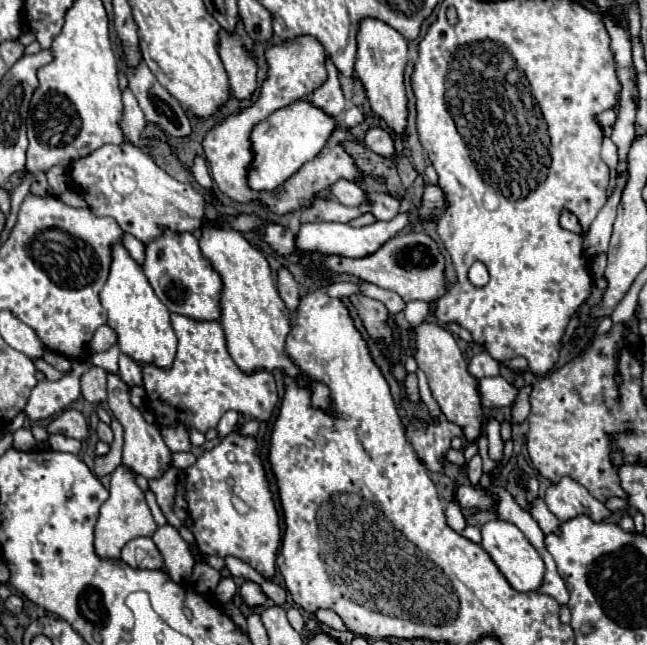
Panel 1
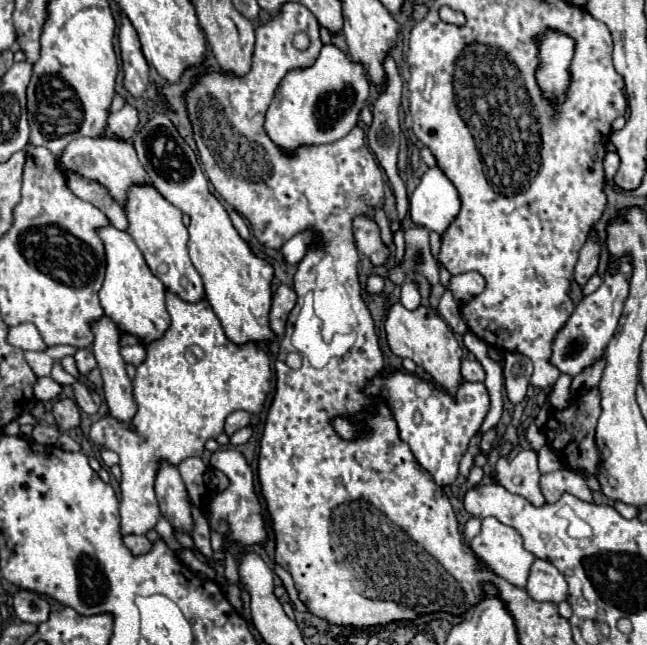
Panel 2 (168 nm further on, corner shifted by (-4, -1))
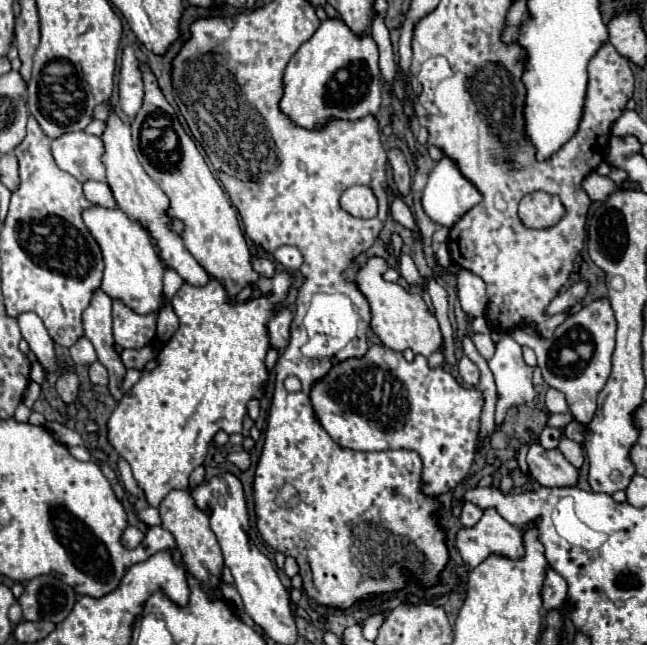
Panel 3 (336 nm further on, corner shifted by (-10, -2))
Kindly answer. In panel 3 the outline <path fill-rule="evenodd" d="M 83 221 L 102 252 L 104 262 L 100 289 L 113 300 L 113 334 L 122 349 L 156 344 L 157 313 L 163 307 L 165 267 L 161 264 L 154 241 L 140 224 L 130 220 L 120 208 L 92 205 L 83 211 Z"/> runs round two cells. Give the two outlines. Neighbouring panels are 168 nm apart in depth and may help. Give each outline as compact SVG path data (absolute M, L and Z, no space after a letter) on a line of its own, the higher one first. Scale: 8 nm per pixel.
M92 205L83 211L83 221L102 252L104 262L100 289L111 298L120 300L138 315L158 313L163 307L165 267L161 264L154 241L140 224L130 220L120 208L109 209Z
M113 300L113 334L122 349L156 344L157 313L138 315L120 300Z

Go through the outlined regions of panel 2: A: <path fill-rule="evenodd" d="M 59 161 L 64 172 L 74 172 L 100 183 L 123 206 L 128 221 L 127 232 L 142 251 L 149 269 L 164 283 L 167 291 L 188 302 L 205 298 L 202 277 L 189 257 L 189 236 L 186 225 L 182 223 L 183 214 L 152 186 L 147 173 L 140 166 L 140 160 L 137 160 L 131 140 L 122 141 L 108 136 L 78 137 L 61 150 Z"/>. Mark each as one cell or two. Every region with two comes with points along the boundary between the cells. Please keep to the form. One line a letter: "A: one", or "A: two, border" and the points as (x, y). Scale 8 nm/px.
A: two, border (150, 184), (148, 182), (131, 184), (125, 190), (123, 206)

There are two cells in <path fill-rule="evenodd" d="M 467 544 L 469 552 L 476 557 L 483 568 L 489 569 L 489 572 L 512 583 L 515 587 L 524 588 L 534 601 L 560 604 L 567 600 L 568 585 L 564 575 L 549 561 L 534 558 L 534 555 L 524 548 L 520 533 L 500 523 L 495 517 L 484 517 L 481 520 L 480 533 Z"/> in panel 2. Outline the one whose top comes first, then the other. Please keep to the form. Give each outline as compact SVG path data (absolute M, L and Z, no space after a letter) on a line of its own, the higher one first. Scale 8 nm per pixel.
M484 517L481 520L480 533L467 544L469 552L476 557L483 568L489 569L489 572L512 583L515 587L526 587L530 567L535 558L524 548L523 539L516 529L500 523L495 517Z
M538 558L533 561L526 587L523 588L538 602L560 604L568 597L568 585L564 575L549 561Z

